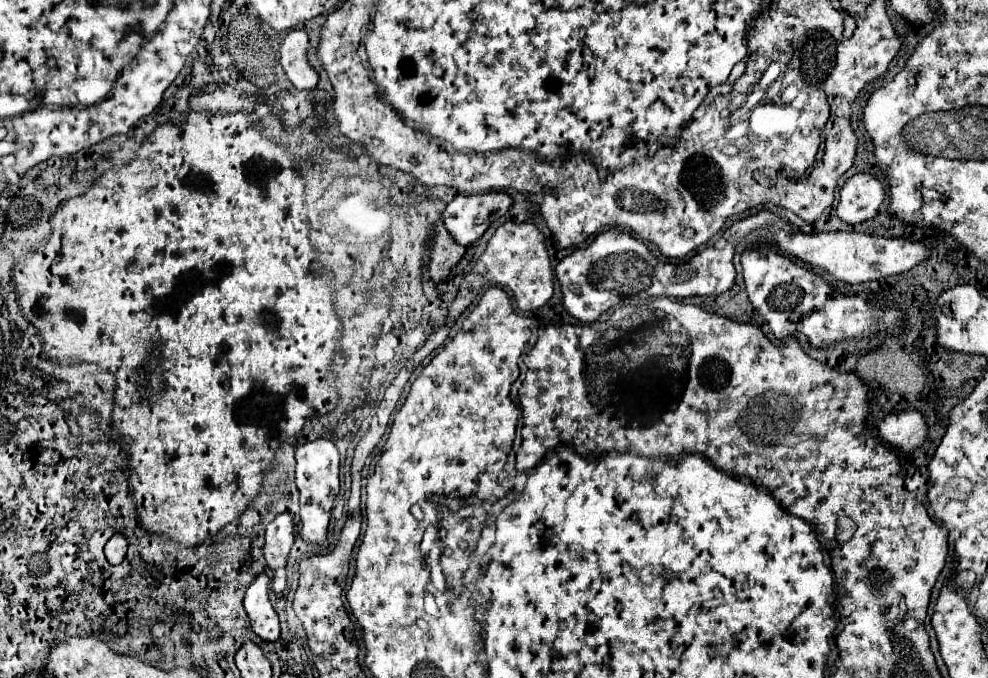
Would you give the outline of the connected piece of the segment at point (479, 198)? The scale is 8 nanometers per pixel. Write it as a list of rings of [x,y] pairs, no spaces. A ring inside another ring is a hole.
[[[504,191],[480,193],[480,195],[456,195],[442,219],[446,229],[460,245],[470,245],[484,235],[492,221],[502,217],[512,205],[512,197]]]

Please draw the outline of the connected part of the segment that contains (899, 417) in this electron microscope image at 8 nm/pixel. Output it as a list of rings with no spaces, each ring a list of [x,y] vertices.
[[[906,407],[904,411],[890,413],[884,419],[878,419],[876,429],[884,441],[888,441],[904,453],[912,453],[918,447],[922,447],[922,443],[928,437],[926,419],[914,407]]]

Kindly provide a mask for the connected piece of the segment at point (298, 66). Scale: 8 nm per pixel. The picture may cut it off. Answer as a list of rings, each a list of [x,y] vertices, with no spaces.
[[[304,29],[290,31],[280,47],[280,63],[296,89],[314,89],[320,81],[318,71],[308,63],[310,37]]]

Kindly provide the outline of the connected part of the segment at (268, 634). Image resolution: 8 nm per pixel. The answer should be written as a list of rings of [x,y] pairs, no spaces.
[[[258,575],[254,583],[248,587],[244,597],[244,607],[252,621],[252,631],[262,641],[278,641],[280,637],[280,623],[278,615],[268,599],[268,575]]]

